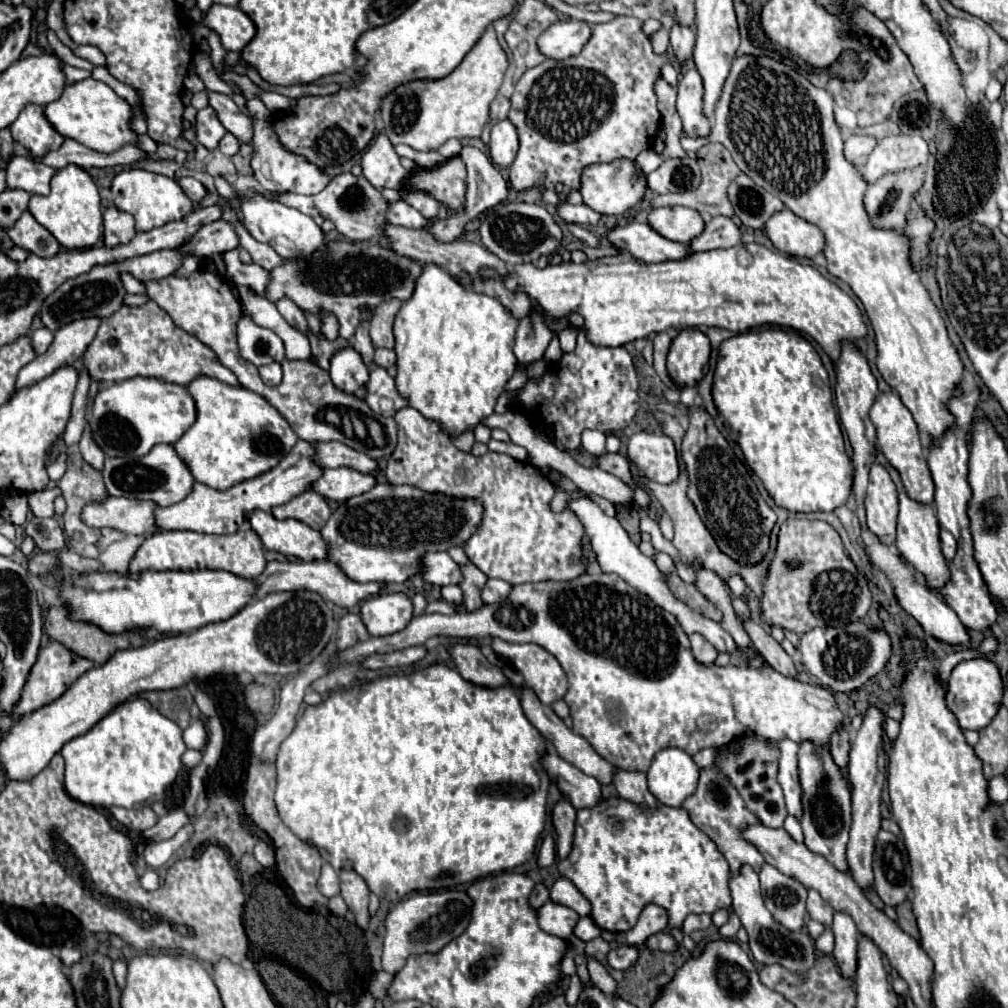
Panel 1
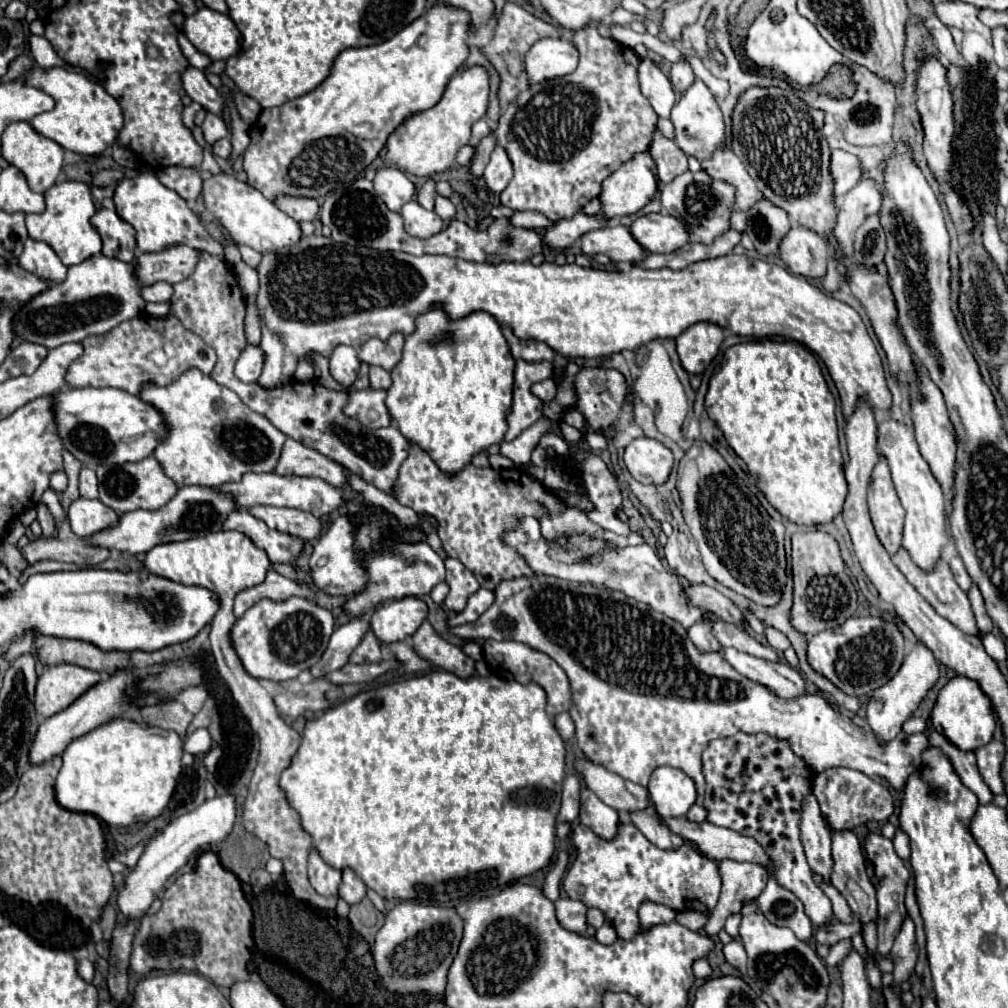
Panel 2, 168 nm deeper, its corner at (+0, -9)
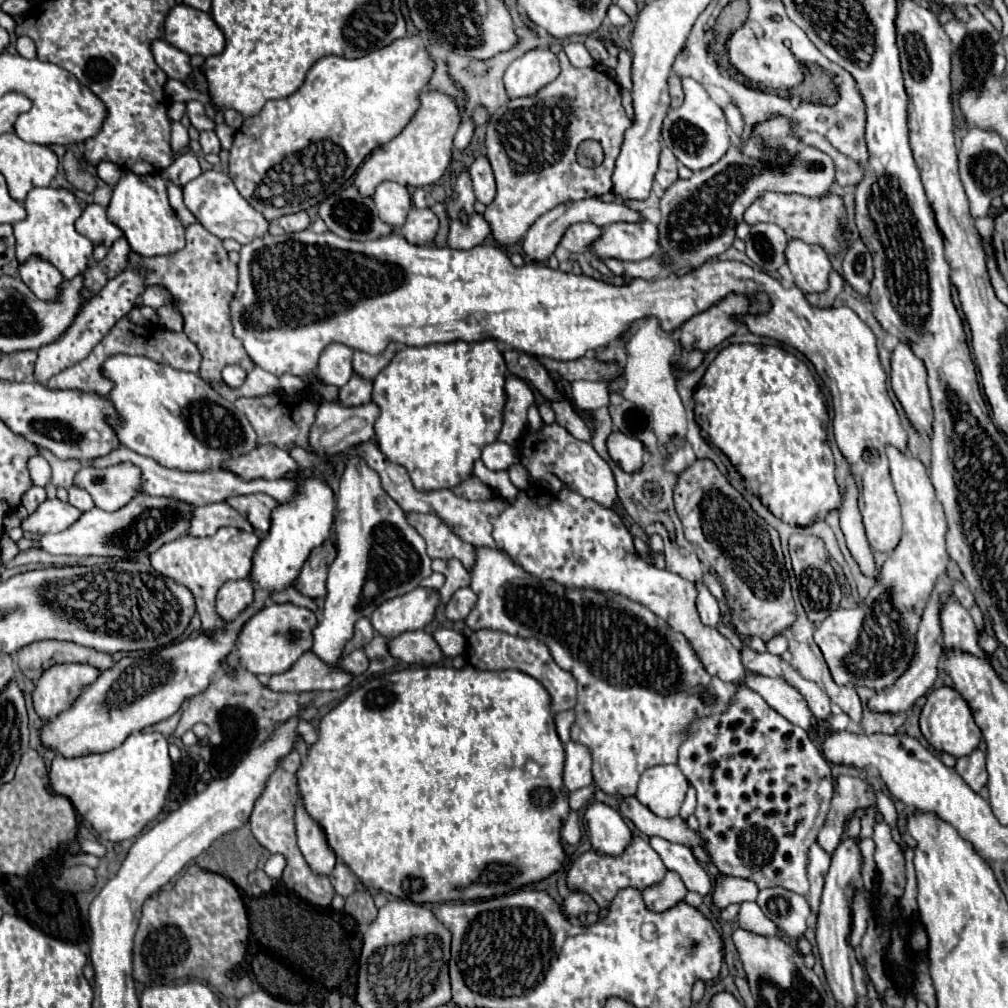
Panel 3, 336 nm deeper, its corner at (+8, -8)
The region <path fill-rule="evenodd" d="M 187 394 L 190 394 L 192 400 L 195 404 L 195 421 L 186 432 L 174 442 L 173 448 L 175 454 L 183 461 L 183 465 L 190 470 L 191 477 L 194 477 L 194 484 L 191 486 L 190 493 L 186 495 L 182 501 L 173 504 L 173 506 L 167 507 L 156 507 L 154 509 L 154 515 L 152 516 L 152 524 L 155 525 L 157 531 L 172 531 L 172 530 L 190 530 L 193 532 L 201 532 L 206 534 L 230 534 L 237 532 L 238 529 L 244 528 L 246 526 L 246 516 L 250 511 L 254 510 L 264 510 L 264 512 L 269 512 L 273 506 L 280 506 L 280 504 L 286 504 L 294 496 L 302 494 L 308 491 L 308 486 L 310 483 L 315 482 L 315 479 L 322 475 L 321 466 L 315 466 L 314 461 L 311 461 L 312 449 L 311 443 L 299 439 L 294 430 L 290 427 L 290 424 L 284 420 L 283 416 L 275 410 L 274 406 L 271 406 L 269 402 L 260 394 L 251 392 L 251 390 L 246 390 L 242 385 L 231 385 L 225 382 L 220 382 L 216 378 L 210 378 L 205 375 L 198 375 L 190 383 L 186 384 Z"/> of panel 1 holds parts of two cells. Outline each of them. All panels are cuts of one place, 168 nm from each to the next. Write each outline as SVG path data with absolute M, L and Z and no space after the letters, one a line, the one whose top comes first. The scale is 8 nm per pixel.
M198 375L186 384L185 388L194 400L195 421L181 438L174 442L173 448L183 465L190 470L195 482L224 491L227 487L234 486L234 483L254 478L274 468L299 442L299 437L278 410L260 394L246 390L242 385L226 384L216 378Z
M299 439L292 451L280 460L274 468L254 478L234 483L226 490L206 486L194 482L190 493L182 501L173 506L156 507L152 516L152 524L157 531L190 530L206 534L230 534L246 526L246 516L250 511L264 510L269 512L273 506L286 504L294 496L308 491L310 483L322 475L321 466L311 461L311 443Z

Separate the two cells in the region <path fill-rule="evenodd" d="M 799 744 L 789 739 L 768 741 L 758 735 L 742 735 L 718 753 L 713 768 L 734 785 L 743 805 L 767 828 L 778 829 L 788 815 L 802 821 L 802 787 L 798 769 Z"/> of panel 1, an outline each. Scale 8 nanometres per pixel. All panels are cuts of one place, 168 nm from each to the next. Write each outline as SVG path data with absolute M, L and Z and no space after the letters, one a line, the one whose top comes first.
M751 734L735 738L727 745L726 750L717 754L713 763L713 768L738 790L743 805L746 805L760 824L774 829L781 828L789 815L782 787L777 780L780 757L781 751L778 746L766 738Z
M789 739L773 741L781 751L779 758L779 771L777 780L785 796L785 804L789 815L794 816L798 822L802 821L802 787L798 769L799 744Z

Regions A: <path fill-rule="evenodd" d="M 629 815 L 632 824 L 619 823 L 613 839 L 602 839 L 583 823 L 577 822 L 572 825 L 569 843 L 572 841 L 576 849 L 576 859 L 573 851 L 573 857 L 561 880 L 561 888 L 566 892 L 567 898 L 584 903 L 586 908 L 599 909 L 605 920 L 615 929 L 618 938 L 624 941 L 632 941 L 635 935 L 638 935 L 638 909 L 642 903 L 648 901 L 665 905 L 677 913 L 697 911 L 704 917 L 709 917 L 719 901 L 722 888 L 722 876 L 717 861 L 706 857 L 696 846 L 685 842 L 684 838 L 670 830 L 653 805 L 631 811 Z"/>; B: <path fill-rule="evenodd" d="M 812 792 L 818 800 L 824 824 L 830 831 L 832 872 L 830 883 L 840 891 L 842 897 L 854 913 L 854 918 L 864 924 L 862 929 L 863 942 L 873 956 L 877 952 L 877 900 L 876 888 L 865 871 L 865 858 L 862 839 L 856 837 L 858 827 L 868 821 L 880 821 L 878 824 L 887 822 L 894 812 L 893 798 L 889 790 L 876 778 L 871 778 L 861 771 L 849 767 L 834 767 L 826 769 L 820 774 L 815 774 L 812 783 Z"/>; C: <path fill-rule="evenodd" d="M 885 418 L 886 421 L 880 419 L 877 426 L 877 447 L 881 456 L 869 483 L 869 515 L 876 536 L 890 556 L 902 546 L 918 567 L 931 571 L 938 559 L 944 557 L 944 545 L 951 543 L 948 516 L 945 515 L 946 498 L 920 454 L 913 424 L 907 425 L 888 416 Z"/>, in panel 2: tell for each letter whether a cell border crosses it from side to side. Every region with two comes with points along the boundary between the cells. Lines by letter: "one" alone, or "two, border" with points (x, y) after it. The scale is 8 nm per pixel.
A: two, border (632, 824), (655, 846), (662, 849), (672, 849), (685, 842)
B: two, border (825, 820), (835, 829), (855, 830)
C: two, border (881, 456), (884, 458), (889, 469), (895, 492), (904, 510), (902, 545)

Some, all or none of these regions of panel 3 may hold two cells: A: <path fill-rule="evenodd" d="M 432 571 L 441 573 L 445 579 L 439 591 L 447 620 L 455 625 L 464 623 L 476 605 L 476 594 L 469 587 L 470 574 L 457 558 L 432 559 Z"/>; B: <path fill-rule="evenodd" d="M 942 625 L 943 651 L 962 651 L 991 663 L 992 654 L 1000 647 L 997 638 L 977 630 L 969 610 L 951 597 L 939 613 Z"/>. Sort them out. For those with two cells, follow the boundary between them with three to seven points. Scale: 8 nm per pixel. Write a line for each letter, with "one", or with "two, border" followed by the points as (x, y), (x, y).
A: two, border (468, 587), (460, 587), (443, 606)
B: two, border (979, 631), (978, 644), (991, 656)

